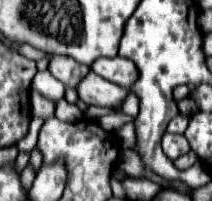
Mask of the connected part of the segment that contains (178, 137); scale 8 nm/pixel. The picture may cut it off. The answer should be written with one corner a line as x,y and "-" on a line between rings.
166,132
162,136
162,150
164,150
164,154
170,160
176,160
178,156
186,154
190,150
190,146
188,146
188,140
182,134
170,134
170,132

